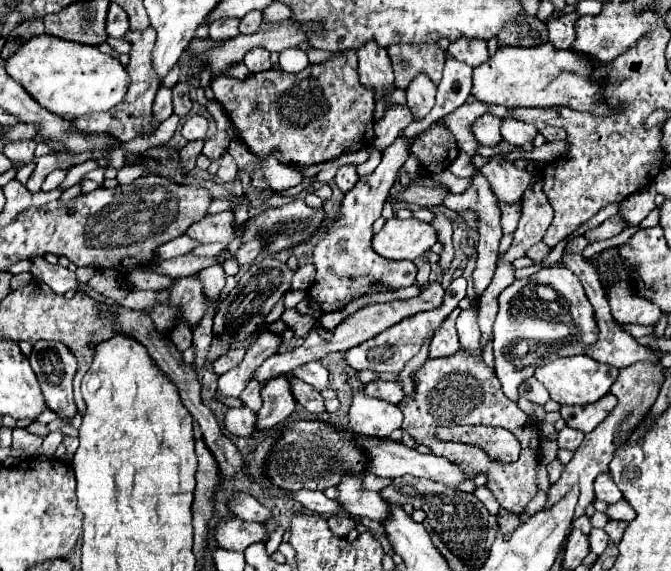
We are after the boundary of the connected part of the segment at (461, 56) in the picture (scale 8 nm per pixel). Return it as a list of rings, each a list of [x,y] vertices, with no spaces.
[[[460,37],[456,41],[452,41],[448,45],[448,53],[462,61],[462,63],[468,63],[470,67],[476,67],[484,61],[488,61],[488,47],[486,47],[486,41],[480,41],[480,39],[466,39],[466,37]]]

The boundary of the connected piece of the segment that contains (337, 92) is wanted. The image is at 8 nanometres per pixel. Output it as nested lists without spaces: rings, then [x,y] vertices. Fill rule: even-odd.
[[[342,51],[338,55],[332,55],[324,63],[308,65],[300,73],[284,73],[270,69],[262,73],[252,73],[242,81],[228,75],[220,75],[212,81],[212,91],[216,101],[224,107],[230,123],[234,125],[238,139],[256,157],[274,155],[284,165],[308,167],[332,161],[342,153],[352,153],[370,147],[374,141],[372,93],[368,93],[368,89],[360,89],[356,51]]]

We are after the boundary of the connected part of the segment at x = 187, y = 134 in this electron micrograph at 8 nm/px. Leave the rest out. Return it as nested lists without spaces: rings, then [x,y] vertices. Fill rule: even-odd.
[[[192,115],[186,119],[186,123],[182,125],[182,137],[186,141],[196,141],[196,139],[206,139],[206,129],[208,129],[208,121],[202,115]]]

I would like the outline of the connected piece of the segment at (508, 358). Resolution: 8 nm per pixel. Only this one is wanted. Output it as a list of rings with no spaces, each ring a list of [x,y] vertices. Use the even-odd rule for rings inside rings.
[[[550,267],[540,269],[530,279],[516,279],[508,289],[504,289],[498,297],[500,311],[494,321],[494,371],[496,377],[502,383],[502,391],[508,399],[518,401],[518,387],[522,381],[534,375],[534,369],[550,363],[560,357],[568,355],[582,355],[584,349],[592,343],[596,343],[598,337],[598,325],[594,321],[594,309],[588,305],[584,287],[580,279],[566,267]]]

